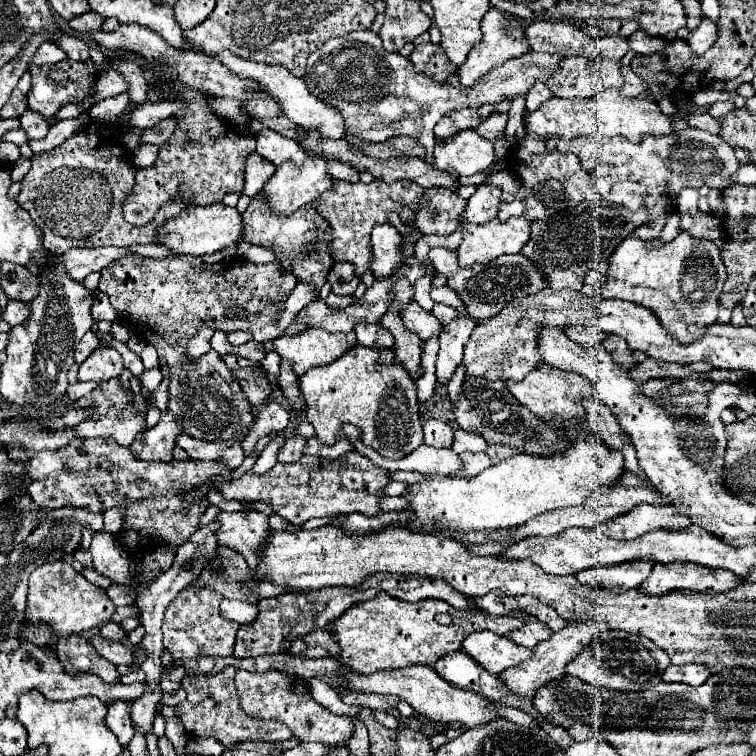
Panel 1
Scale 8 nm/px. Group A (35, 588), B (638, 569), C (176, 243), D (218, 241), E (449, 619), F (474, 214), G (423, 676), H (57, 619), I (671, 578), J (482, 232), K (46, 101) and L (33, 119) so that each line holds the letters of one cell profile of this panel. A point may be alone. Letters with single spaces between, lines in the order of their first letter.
A H
B
C D
E
F
G
I
J
K
L

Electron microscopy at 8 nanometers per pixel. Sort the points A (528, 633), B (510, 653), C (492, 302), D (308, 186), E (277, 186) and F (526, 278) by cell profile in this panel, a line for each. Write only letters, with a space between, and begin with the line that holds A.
A
B
C F
D E

